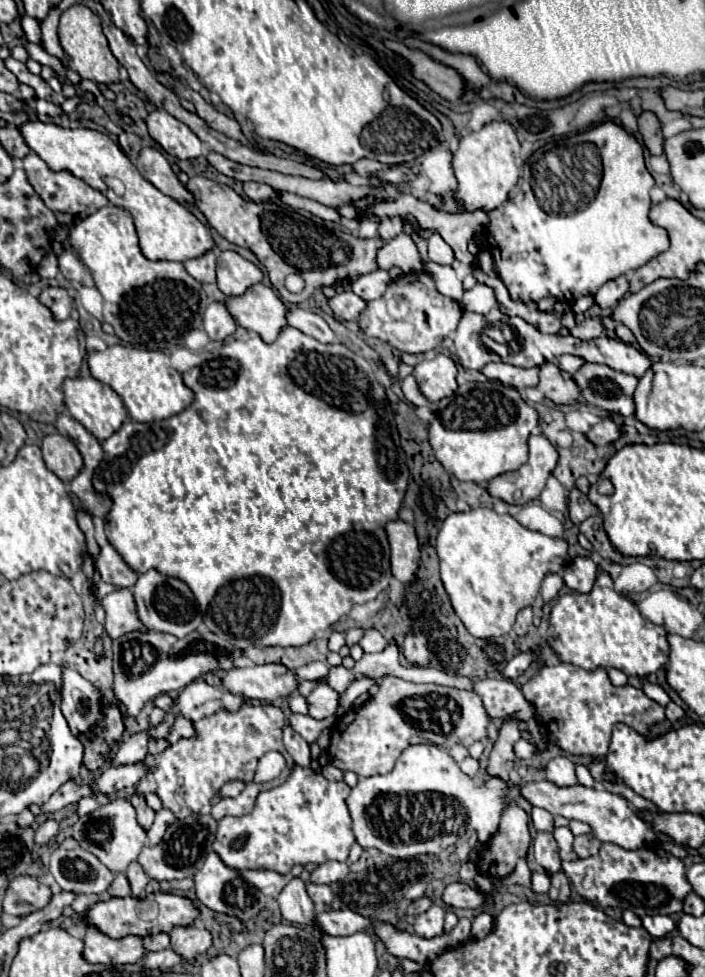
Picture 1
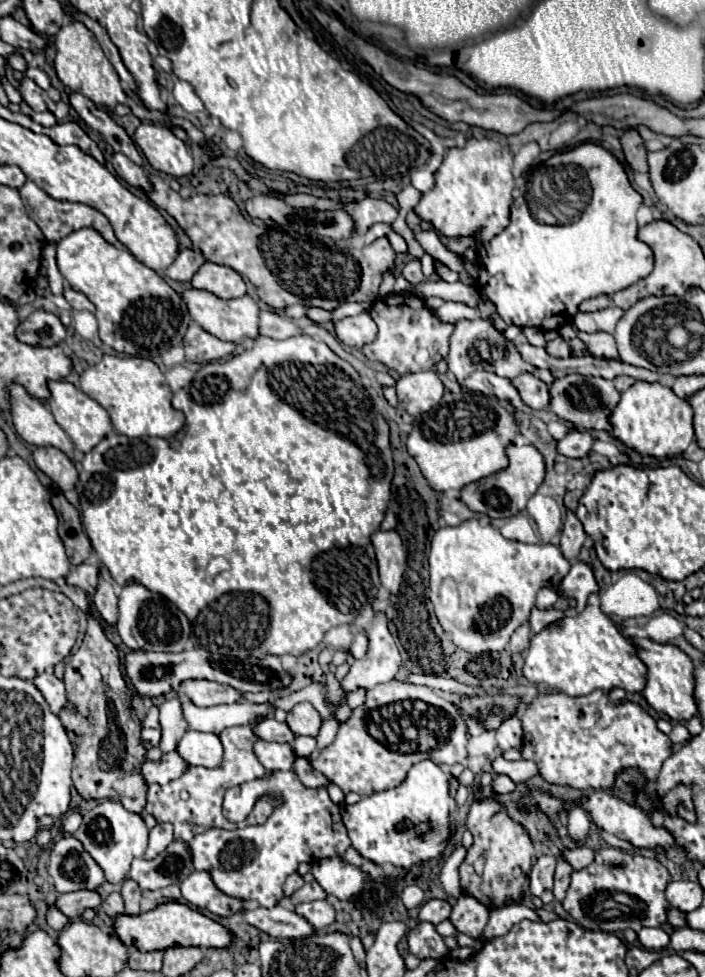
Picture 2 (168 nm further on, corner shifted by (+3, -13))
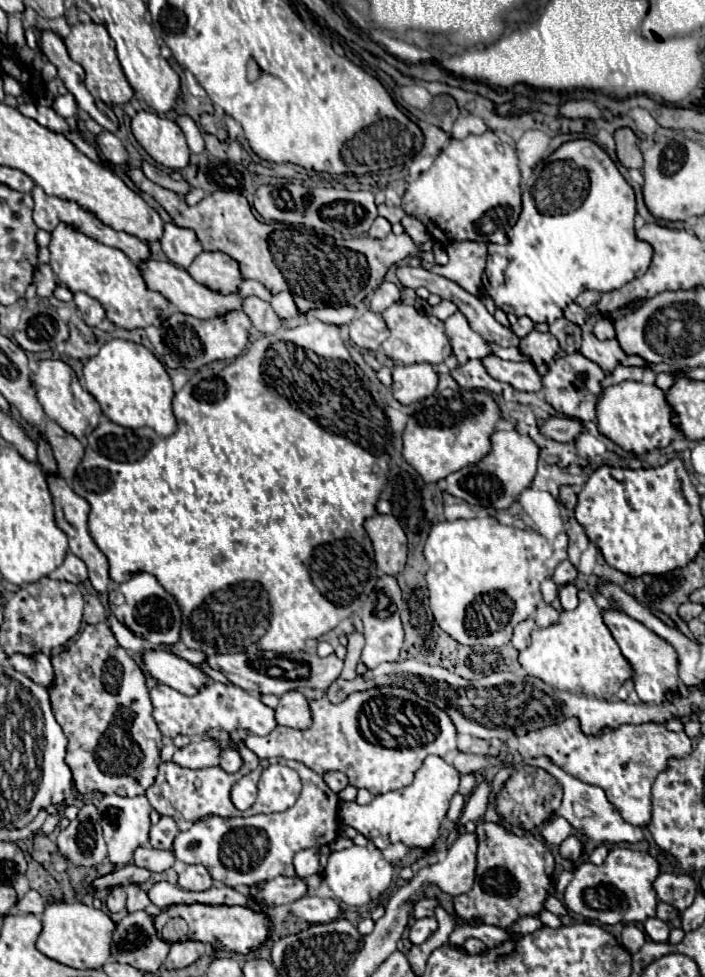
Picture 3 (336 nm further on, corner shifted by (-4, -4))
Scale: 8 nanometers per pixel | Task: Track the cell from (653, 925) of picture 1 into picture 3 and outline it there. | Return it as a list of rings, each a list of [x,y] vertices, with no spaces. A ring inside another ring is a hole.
[[[653,917],[645,921],[645,931],[653,941],[667,941],[669,939],[669,927],[665,921]]]

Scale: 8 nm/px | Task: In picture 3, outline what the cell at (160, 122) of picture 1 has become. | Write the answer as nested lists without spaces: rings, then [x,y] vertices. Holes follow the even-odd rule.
[[[139,111],[131,119],[131,131],[137,143],[151,159],[169,169],[183,169],[189,163],[189,147],[179,125],[157,113]]]

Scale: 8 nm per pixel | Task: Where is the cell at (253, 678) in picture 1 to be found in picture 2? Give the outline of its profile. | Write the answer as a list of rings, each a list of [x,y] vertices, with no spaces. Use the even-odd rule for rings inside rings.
[[[188,680],[178,688],[178,694],[190,698],[196,706],[234,704],[242,700],[242,694],[236,688],[226,688],[226,684],[210,680]]]

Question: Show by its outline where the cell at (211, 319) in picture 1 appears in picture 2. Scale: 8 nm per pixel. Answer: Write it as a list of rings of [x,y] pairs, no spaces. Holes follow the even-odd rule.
[[[190,324],[184,336],[186,360],[190,362],[208,364],[212,360],[232,354],[234,348],[236,348],[234,342],[224,342],[224,340],[218,340],[216,336],[210,336],[210,332],[206,332],[204,328],[198,328],[198,324]]]

